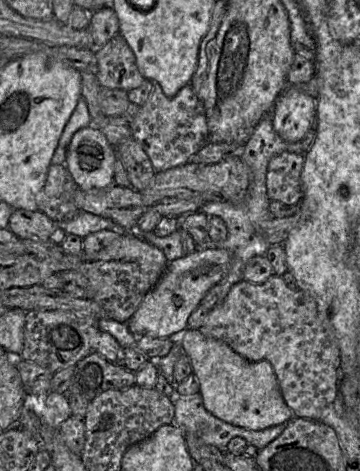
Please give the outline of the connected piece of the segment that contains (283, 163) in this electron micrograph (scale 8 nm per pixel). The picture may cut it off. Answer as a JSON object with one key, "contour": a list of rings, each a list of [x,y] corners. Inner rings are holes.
{"contour":[[[284,151],[272,157],[266,174],[267,195],[270,201],[294,206],[302,199],[301,172],[304,154]]]}

